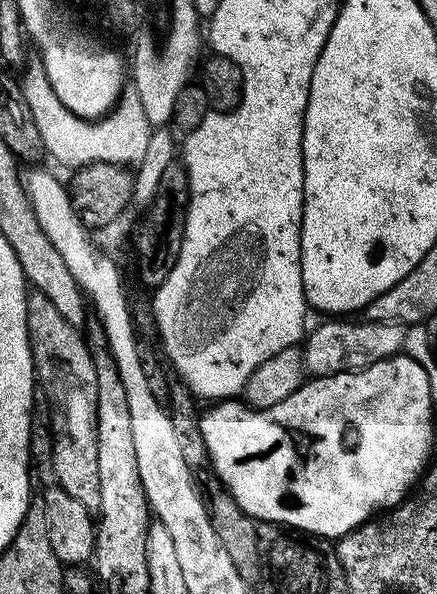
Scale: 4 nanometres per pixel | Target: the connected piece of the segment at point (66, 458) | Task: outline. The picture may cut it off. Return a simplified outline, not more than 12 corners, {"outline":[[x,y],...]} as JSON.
{"outline":[[28,293],[34,380],[52,417],[54,474],[99,509],[92,348]]}

